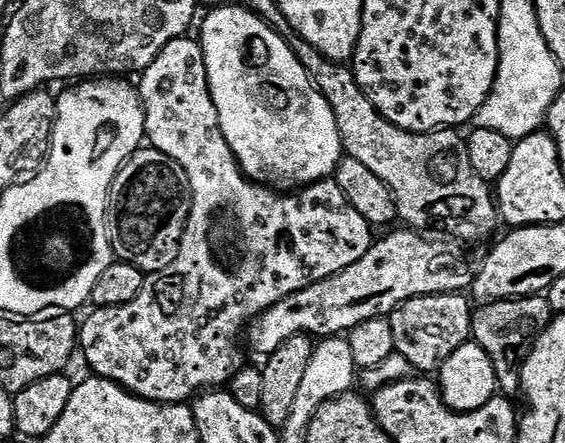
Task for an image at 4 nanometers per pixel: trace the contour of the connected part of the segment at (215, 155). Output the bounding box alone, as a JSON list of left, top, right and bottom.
[79,36,375,404]

